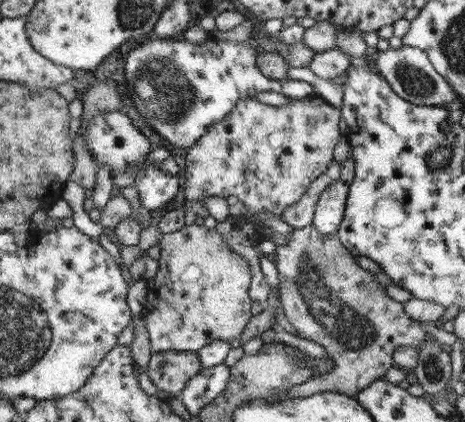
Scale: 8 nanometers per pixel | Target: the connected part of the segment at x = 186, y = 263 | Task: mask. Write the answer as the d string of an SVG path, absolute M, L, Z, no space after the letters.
M186 225L178 231L173 233L166 233L162 235L160 240L160 259L158 261L158 273L153 279L147 280L147 292L150 296L149 303L145 304L145 309L141 314L141 318L145 321L146 329L150 338L150 353L162 353L166 351L188 351L198 352L200 349L206 347L211 341L228 341L232 342L238 339L244 331L244 327L248 325L250 317L252 317L252 301L248 297L248 287L251 284L251 270L248 262L244 257L240 257L237 252L230 251L229 244L226 243L225 238L217 233L215 229L208 229L204 225Z

